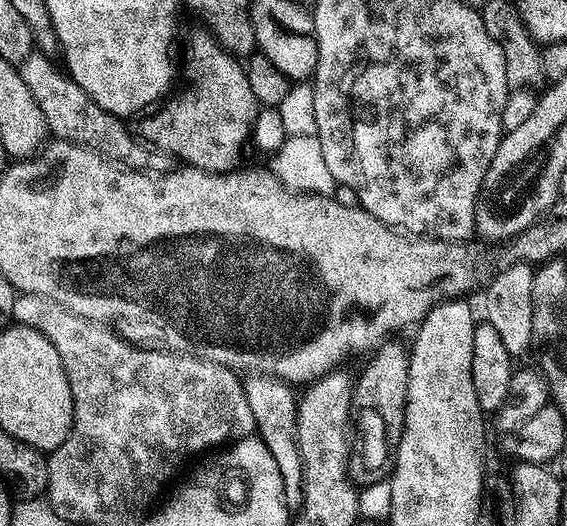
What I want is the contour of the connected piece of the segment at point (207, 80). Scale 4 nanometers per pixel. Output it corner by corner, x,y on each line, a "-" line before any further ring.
199,27
186,40
186,65
180,68
181,79
182,76
186,79
186,88
178,93
175,91
161,107
154,110
159,112
151,111
143,115
136,132
143,141
147,140
147,145
155,144
160,151
183,160
180,161
183,165
221,174
237,165
234,163
245,140
247,143
251,137
260,105
252,94
246,69
239,57
226,51
208,27

